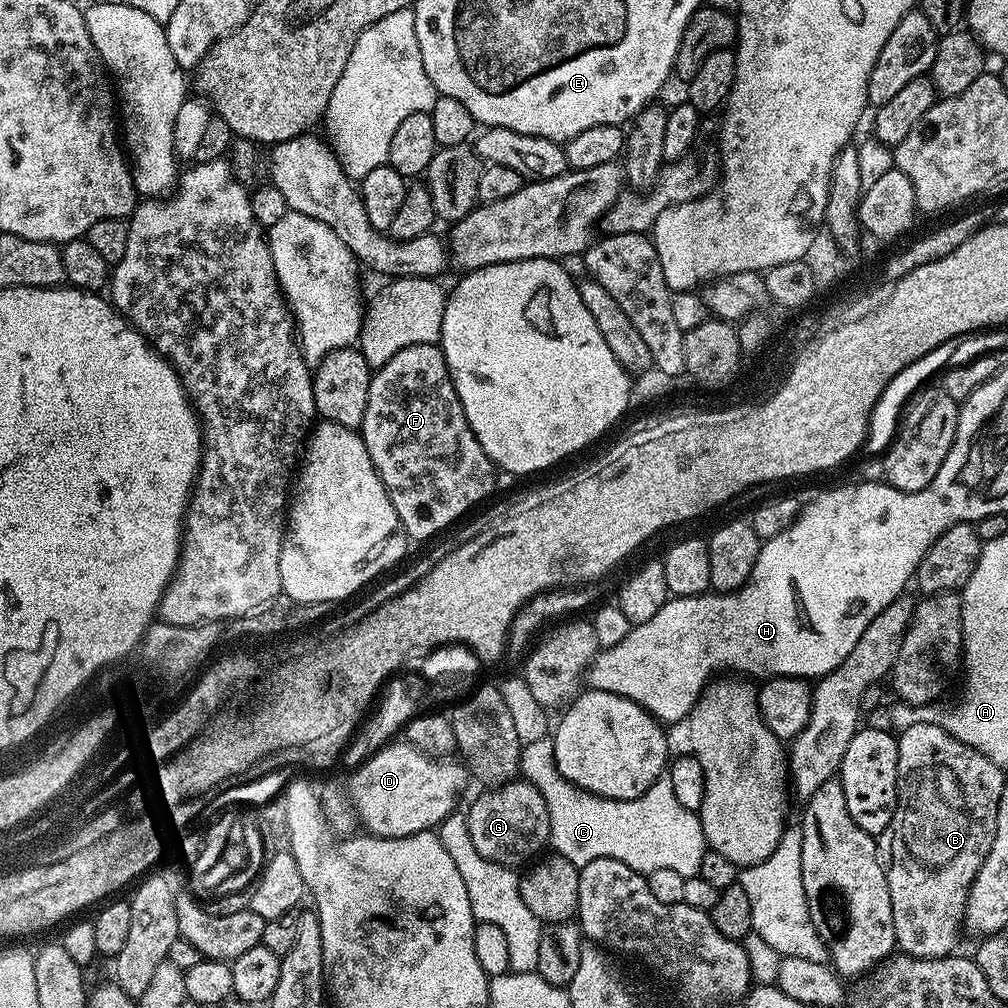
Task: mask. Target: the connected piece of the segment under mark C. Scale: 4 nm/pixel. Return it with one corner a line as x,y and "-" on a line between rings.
532,738
520,750
520,776
541,791
549,811
551,836
550,844
559,855
564,856
574,865
594,862
594,858
618,858
618,862
626,862
630,870
649,873
654,870
678,870
683,876
699,876
702,858
706,851
702,822
697,813
686,810
682,802
674,794
674,786
670,786
667,774
660,777
642,794
633,800
611,800
605,796
596,796
563,780
558,766
552,757
552,742
548,738

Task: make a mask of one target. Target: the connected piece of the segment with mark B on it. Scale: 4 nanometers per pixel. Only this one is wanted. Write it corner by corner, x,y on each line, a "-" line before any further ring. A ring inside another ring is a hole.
938,722
932,724
912,724
898,732
898,786
896,787
896,807
892,809
890,826
882,837
882,859
884,873
886,874
886,886
890,890
890,906
894,914
894,934
896,935
896,948
905,956
917,956
918,958
942,958
951,956
957,951
956,943
960,940
960,932
964,928
964,911
968,895
972,889
974,878
986,862
990,850
994,846
994,834
996,833
996,819
998,818
998,806
1002,798
1002,790
1006,787
1005,769
998,767
986,754
978,754
970,746
958,742
958,738
951,736

